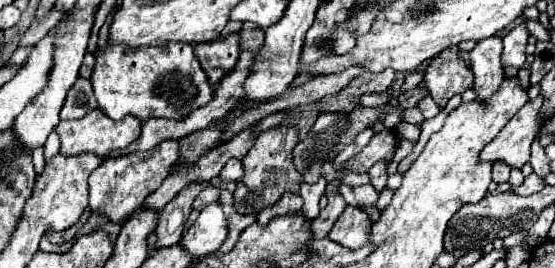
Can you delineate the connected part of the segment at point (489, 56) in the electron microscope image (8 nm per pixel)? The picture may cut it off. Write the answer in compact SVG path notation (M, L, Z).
M485 38L471 50L471 70L475 74L477 102L487 102L505 80L501 66L501 38Z

